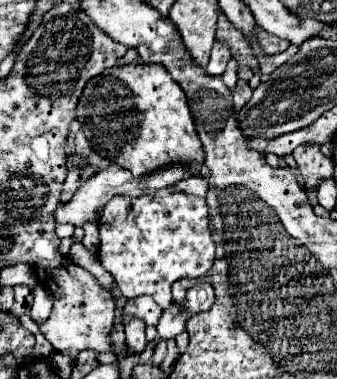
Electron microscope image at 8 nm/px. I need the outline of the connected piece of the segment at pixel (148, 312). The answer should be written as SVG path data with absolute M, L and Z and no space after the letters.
M140 296L140 298L126 302L126 306L120 310L120 318L124 318L124 316L134 316L134 318L144 320L144 324L156 326L162 316L162 308L152 298Z

